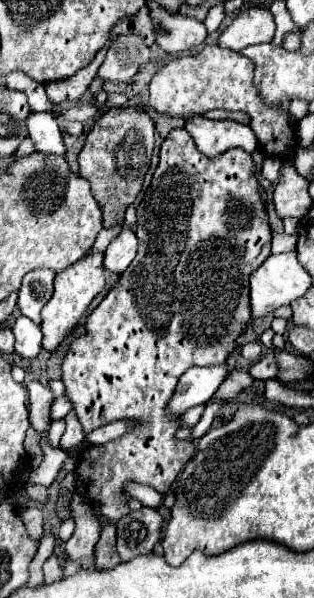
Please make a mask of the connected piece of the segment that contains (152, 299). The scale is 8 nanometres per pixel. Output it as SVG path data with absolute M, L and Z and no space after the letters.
M185 128L171 130L163 140L151 186L137 206L137 238L139 250L135 260L119 276L103 302L87 316L87 334L71 342L61 366L65 398L71 400L83 432L89 434L113 420L141 420L137 430L113 442L87 448L77 466L77 492L85 494L91 504L97 504L97 514L107 516L109 522L117 522L129 512L123 502L123 484L127 480L153 486L165 494L195 454L193 442L175 440L179 422L165 414L163 408L173 396L179 376L191 366L223 364L235 348L241 328L245 330L251 320L249 276L271 254L273 238L251 154L233 148L217 158L209 158L197 150Z

